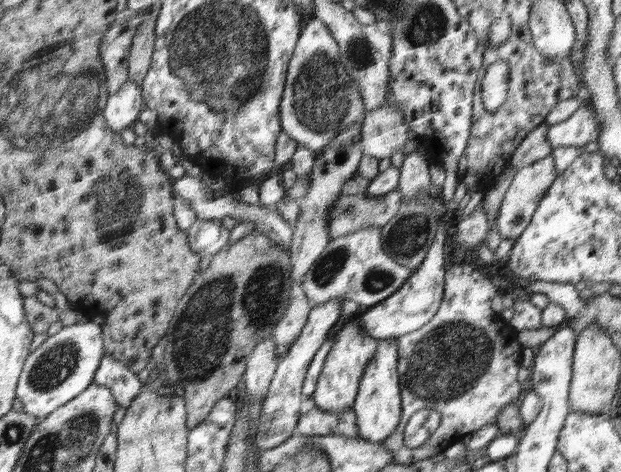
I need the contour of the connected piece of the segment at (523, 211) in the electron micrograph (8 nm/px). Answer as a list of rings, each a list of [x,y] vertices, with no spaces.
[[[548,155],[544,159],[532,163],[519,169],[515,173],[514,179],[510,182],[509,188],[505,191],[498,212],[498,231],[502,239],[514,239],[520,237],[523,231],[528,227],[535,209],[538,207],[540,200],[556,179],[558,171],[555,171],[555,159],[553,155]]]

